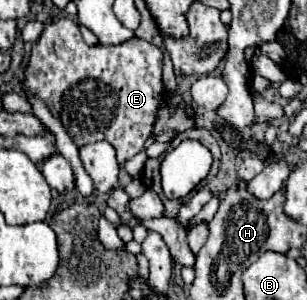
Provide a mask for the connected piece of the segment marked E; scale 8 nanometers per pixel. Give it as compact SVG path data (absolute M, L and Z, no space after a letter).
M68 17L46 25L44 33L32 47L28 67L24 69L22 89L24 93L34 93L38 99L46 103L50 113L56 119L60 119L60 123L64 125L64 129L68 131L76 147L84 147L86 143L96 143L102 139L112 143L119 165L144 149L146 139L152 135L158 107L166 103L166 95L168 95L162 83L162 49L160 47L138 37L132 37L130 41L120 45L90 47L84 43L80 35L80 25Z

